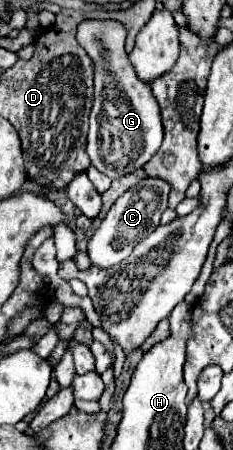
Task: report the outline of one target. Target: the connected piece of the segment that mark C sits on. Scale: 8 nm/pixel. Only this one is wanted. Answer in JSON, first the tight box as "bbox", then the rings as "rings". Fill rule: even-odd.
{"bbox":[87,177,169,267],"rings":[[[147,177],[139,181],[135,187],[127,189],[107,211],[105,219],[101,221],[99,229],[93,233],[93,237],[87,241],[87,255],[93,265],[99,267],[111,267],[115,263],[121,263],[127,255],[131,255],[135,243],[143,237],[147,237],[161,219],[161,213],[167,209],[167,195],[169,195],[169,183],[163,179]]]}

